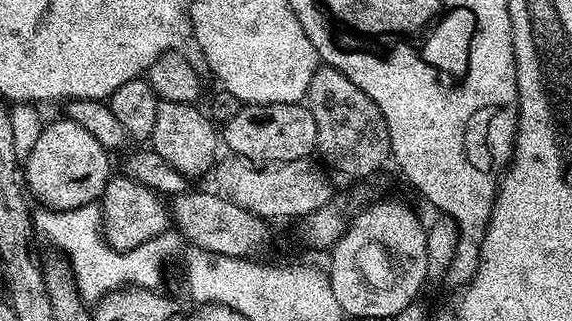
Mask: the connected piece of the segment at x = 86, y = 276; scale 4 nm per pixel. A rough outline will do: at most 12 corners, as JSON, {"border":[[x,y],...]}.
{"border":[[36,210],[33,227],[94,305],[124,286],[158,288],[179,251],[174,230],[118,251],[103,213]]}

